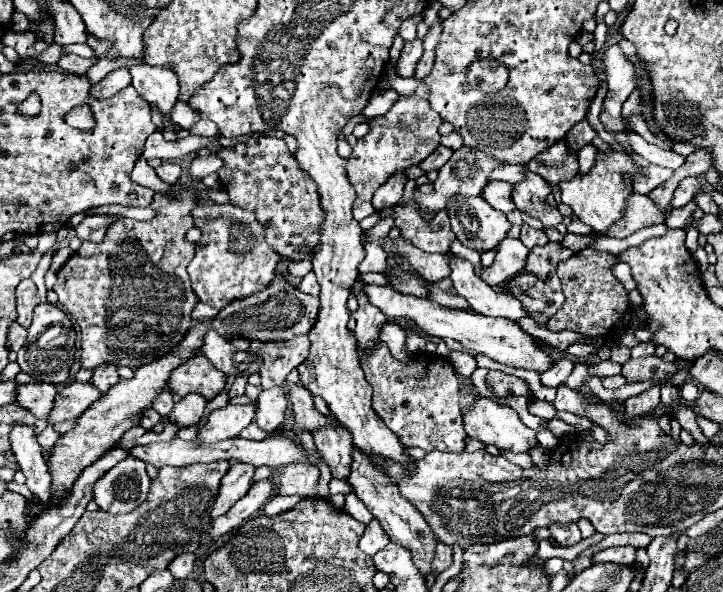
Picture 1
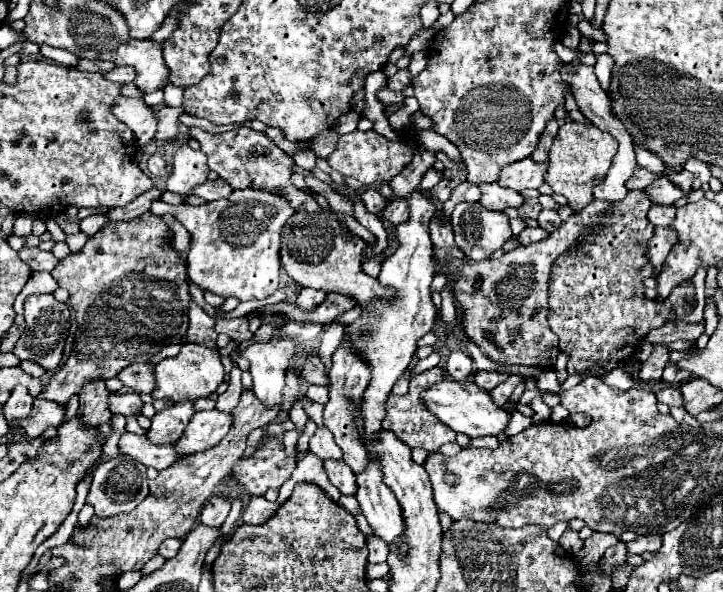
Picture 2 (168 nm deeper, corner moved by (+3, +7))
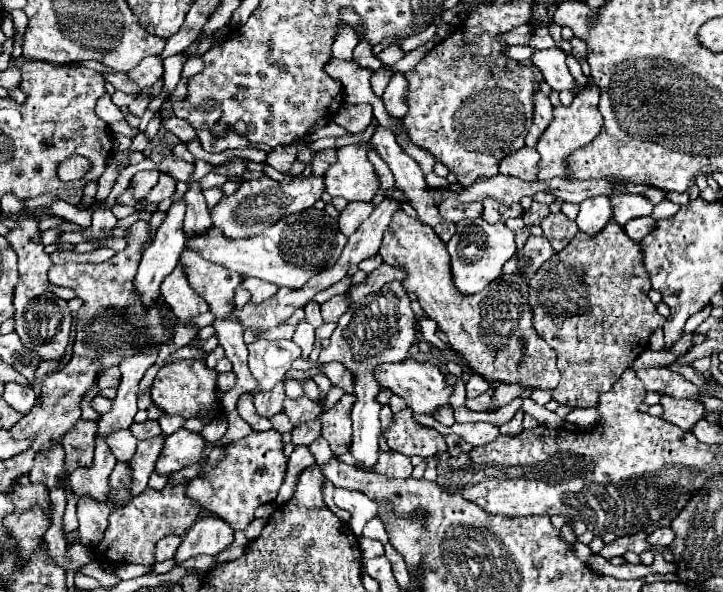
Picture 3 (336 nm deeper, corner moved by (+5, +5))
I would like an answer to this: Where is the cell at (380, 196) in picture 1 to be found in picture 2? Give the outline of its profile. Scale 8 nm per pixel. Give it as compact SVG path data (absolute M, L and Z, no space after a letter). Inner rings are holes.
M366 191L362 195L362 201L364 201L368 213L378 213L384 207L384 197L378 191Z

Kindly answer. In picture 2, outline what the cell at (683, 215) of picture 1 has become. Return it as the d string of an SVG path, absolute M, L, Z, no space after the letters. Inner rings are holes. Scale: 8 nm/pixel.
M654 205L648 211L648 221L654 227L668 227L674 219L674 213L676 213L676 209L672 205Z

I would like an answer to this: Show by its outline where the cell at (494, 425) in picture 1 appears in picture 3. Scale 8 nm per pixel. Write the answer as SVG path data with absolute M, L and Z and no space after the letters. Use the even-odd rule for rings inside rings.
M406 359L406 363L386 363L378 367L378 379L382 379L384 387L390 387L396 395L400 395L406 405L420 415L436 415L438 409L450 407L450 397L454 393L454 387L446 383L446 377L440 373L440 369L432 363L420 363L414 359Z

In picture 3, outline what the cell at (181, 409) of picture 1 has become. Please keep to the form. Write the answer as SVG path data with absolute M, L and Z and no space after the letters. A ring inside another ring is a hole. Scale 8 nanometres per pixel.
M158 435L152 439L142 439L138 441L138 451L134 455L134 459L130 461L130 467L134 471L134 495L142 493L144 487L148 485L148 477L156 467L156 461L162 453L162 445L164 445L166 435Z

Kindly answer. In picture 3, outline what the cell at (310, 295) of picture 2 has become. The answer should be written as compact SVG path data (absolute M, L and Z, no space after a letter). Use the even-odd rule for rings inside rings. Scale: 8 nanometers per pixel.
M310 301L308 305L304 305L304 321L308 321L314 327L322 325L322 315L320 315L320 305L316 301Z

